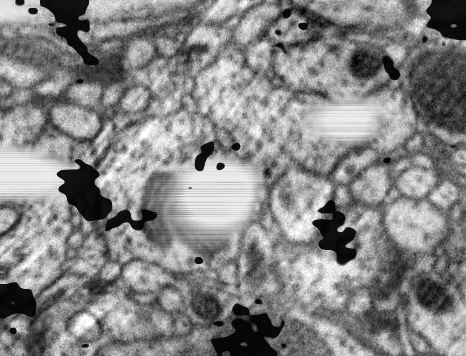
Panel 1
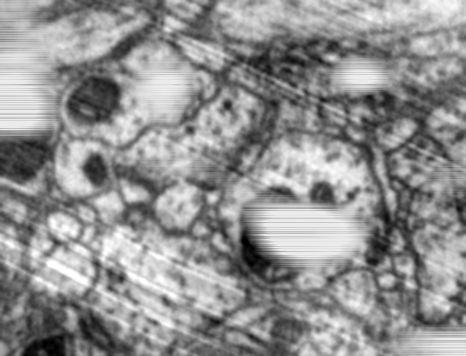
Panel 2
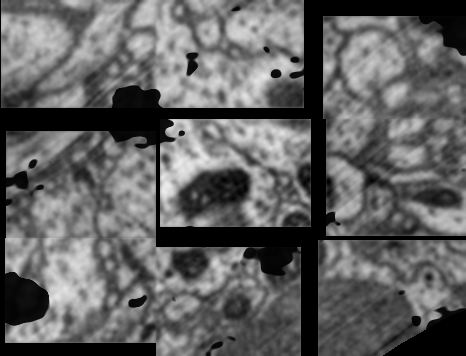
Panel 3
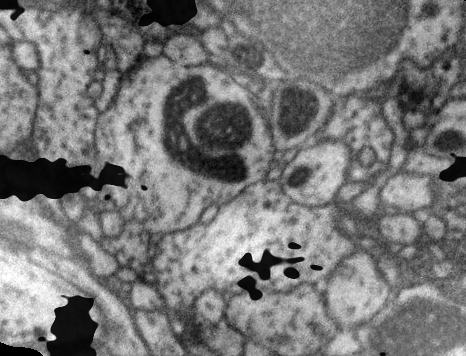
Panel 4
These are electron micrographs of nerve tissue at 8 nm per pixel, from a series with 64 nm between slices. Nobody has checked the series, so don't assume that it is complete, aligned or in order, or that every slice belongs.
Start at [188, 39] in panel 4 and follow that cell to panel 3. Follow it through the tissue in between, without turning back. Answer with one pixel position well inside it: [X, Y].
[181, 308]

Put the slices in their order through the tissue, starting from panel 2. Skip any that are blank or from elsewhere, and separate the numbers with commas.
2, 1, 4, 3

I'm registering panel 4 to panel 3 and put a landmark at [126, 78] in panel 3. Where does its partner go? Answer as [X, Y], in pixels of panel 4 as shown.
[128, 267]

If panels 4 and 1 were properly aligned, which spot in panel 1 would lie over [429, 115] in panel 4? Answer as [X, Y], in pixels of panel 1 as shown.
[393, 305]

